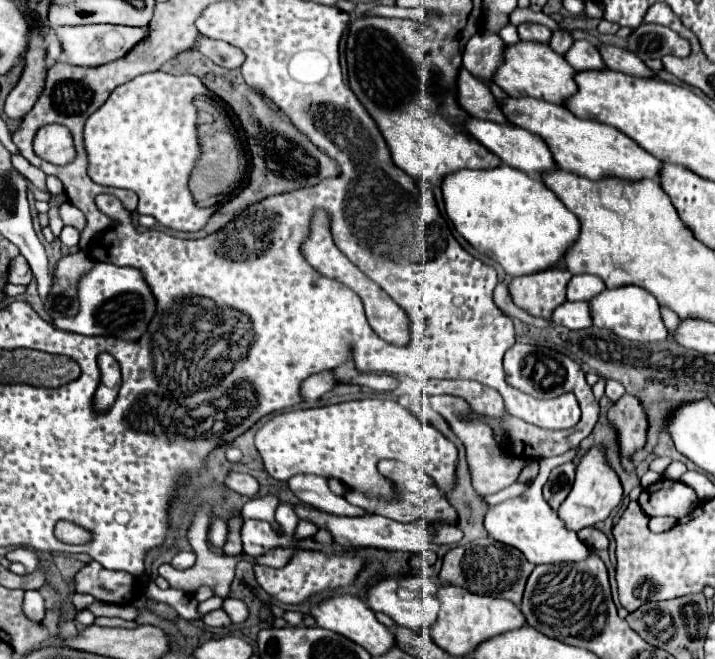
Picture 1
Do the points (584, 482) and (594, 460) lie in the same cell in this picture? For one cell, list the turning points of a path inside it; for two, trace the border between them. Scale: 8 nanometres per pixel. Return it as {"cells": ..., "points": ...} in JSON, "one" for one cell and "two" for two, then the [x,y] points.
{"cells":"one","points":[[593,471]]}

